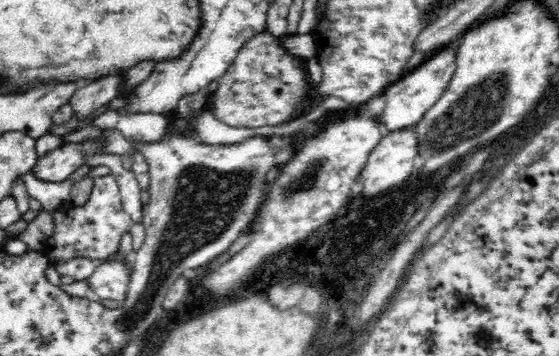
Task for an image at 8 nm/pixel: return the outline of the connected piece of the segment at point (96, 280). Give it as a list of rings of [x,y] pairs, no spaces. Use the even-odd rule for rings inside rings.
[[[117,260],[98,264],[93,274],[88,278],[92,296],[101,300],[125,300],[131,280],[132,262]]]

